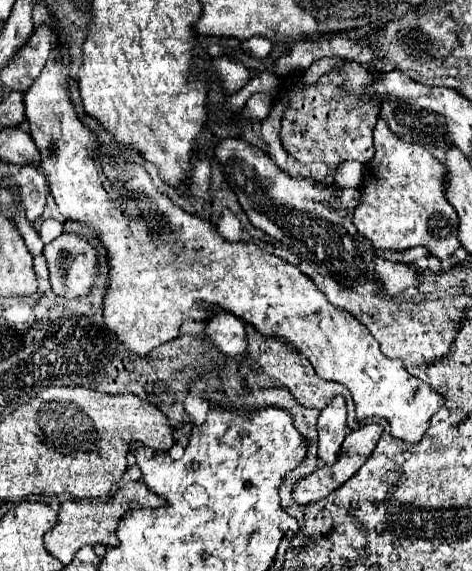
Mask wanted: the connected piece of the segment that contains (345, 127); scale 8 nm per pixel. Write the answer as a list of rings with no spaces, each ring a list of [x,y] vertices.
[[[346,61],[342,67],[324,73],[316,83],[292,91],[290,79],[282,79],[278,89],[288,95],[280,129],[282,147],[300,163],[326,163],[328,167],[338,167],[344,161],[368,163],[374,157],[372,129],[384,101],[384,95],[370,91],[374,79],[374,73],[356,61]]]

